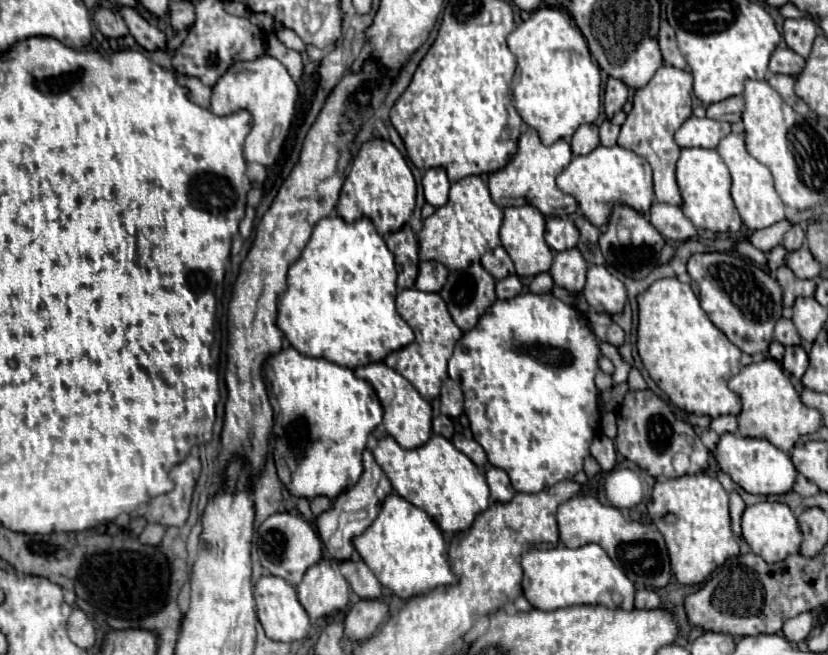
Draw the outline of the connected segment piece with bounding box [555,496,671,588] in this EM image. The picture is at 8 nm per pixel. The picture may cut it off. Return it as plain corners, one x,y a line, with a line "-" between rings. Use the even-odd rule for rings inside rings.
573,496
557,508
557,524
559,524
559,540
567,548
579,548
581,544
601,544
609,558
621,568
629,580
633,580
635,588
661,588
667,586
671,576
669,556
665,550
663,536
657,530
651,530
639,522
633,522
623,516
623,512
615,506
603,506
595,496

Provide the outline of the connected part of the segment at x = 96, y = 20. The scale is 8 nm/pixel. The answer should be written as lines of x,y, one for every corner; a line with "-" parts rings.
97,6
97,10
93,12
93,24
103,32
103,36
107,38
123,38
127,36
127,26
123,22
123,18
119,14
115,14
109,8

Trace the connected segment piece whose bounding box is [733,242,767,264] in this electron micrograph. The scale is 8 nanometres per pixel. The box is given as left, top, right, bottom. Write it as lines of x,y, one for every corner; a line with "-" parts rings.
745,242
738,243
734,246
733,250
742,256
748,257
749,259
756,263
759,264
767,263
767,257
765,256
765,253
756,249
750,243

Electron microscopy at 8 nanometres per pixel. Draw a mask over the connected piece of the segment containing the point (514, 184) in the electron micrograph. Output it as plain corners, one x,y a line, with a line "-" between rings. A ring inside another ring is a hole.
527,128
517,140
517,152
509,160
509,164
505,164
505,168
499,168
497,172
489,174
487,186
489,186
493,202
499,208
529,204
529,206
537,208
543,216
567,216
567,214
573,214
577,210
575,198
561,192
557,188
557,184
555,184
555,178
567,168
571,158
573,158
571,146
565,140
557,140
555,144
545,146
545,144
541,144
537,132
533,128

